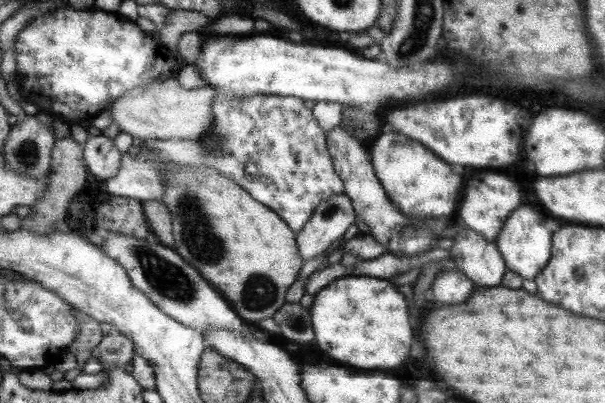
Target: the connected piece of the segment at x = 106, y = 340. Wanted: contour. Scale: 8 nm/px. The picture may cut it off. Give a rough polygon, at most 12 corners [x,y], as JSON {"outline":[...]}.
{"outline":[[115,327],[93,348],[102,369],[123,368],[133,342]]}

